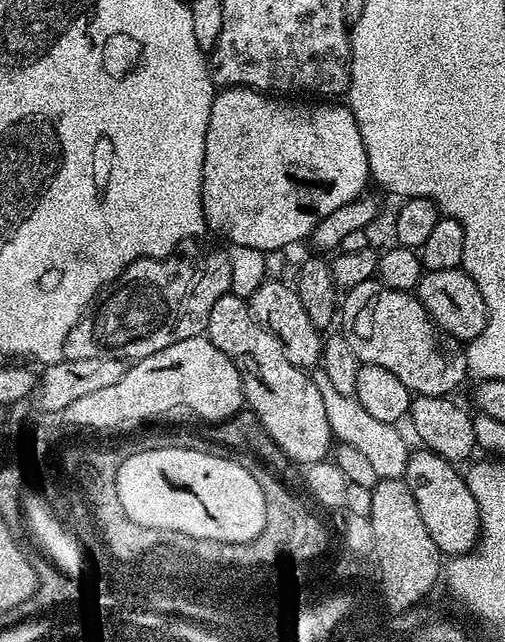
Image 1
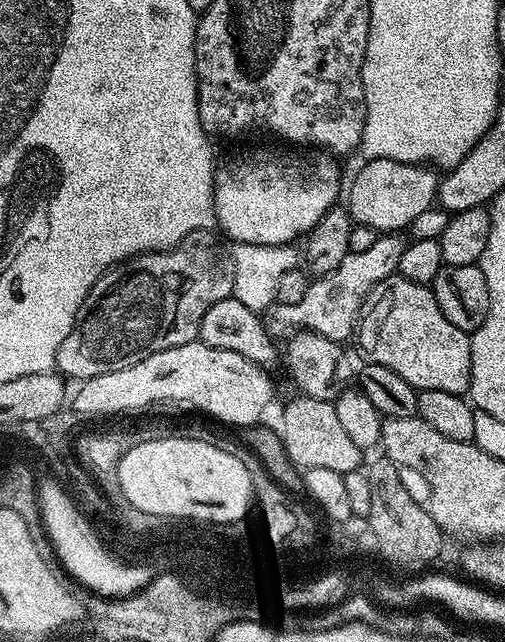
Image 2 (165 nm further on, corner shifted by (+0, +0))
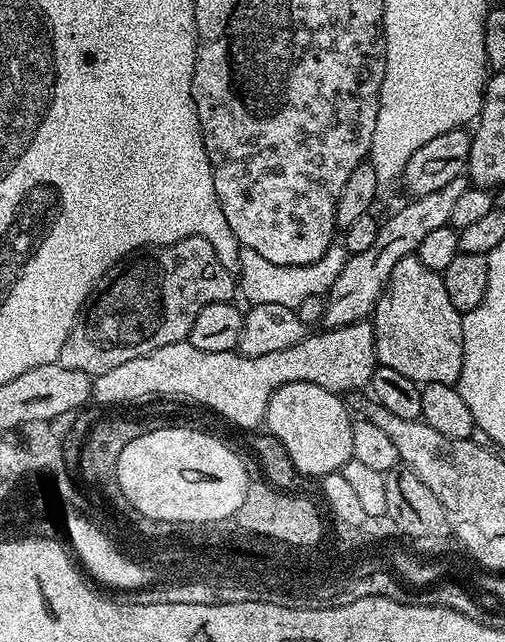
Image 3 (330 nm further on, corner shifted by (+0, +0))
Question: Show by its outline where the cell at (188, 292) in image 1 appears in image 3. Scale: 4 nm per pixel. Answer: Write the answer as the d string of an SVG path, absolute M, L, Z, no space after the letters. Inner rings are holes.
M191 236L173 244L137 250L119 260L94 286L62 346L58 363L66 366L66 370L78 370L93 378L101 376L114 366L122 366L122 362L130 362L130 358L142 358L142 354L150 354L150 350L187 341L190 326L194 326L194 318L198 318L202 306L227 304L237 292L233 273L218 262L218 254L206 238Z

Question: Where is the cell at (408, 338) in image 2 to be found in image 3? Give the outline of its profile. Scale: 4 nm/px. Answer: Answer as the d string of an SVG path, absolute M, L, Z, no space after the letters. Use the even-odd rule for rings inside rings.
M415 254L402 258L398 266L394 266L388 285L384 287L370 317L370 323L374 330L376 358L383 367L398 370L398 374L421 386L434 382L455 385L462 374L462 313L454 306L454 302L450 302L443 275L430 270L430 266L422 266Z

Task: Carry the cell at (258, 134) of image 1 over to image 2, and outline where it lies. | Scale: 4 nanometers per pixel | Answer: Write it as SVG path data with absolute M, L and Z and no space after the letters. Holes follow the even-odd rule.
M313 151L313 156L295 156L292 152L268 152L265 156L260 156L257 160L240 160L237 164L232 164L229 168L221 167L216 174L216 189L214 190L214 204L216 206L216 223L219 231L224 231L229 236L229 241L237 244L269 244L270 246L278 246L279 244L291 245L292 240L299 241L301 237L312 229L324 215L334 207L337 207L339 198L342 196L342 188L340 192L340 168L335 159L327 151Z

